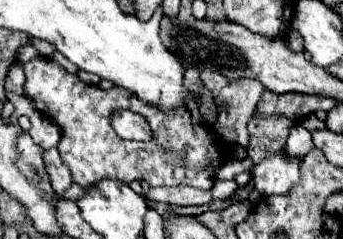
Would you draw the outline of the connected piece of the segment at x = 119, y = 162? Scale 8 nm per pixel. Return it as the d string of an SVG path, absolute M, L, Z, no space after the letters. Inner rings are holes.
M40 54L30 62L24 62L22 70L26 74L24 92L36 102L38 110L62 128L58 150L74 182L80 186L90 186L102 178L118 178L122 182L146 180L150 186L188 184L200 190L210 190L216 170L230 160L230 152L222 152L224 146L218 142L216 130L212 126L194 124L190 110L162 114L158 106L146 106L146 102L138 102L134 94L118 86L102 90L84 84L76 74L70 74L58 62ZM122 108L138 112L148 120L154 134L150 142L128 142L112 130L110 112Z

